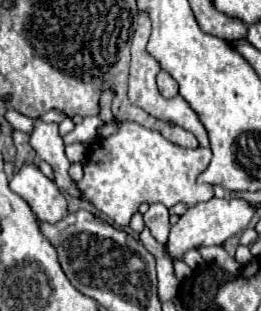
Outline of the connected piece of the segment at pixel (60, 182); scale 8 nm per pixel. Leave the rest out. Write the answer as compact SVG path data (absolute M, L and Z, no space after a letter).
M35 119L35 127L31 131L29 137L31 147L35 149L35 153L47 161L53 167L55 173L55 185L63 191L67 191L71 197L83 199L81 189L77 187L77 183L69 177L69 159L65 155L65 145L63 145L63 137L59 135L57 123L43 123L39 119Z

